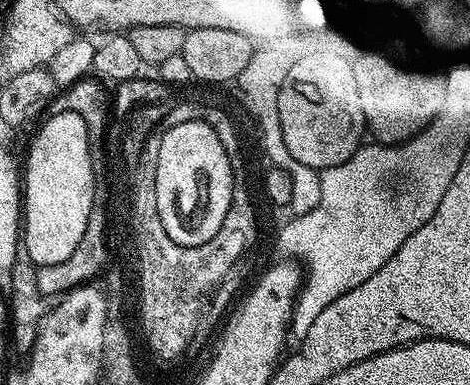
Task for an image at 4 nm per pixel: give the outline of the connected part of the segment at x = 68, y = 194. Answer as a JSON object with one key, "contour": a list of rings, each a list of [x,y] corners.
{"contour":[[[77,112],[52,113],[51,119],[40,128],[27,150],[25,181],[21,186],[21,246],[26,257],[36,267],[61,264],[77,248],[88,223],[89,210],[97,197],[96,167],[90,160],[92,139],[87,136],[85,120]]]}

